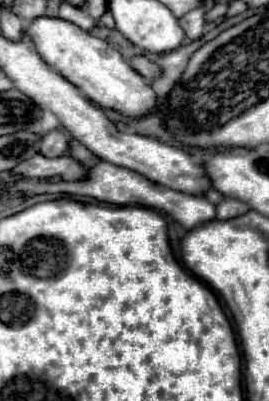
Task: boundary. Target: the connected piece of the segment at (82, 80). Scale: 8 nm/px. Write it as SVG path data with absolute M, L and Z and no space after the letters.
M48 16L34 18L24 32L30 36L36 52L44 58L44 62L48 62L48 66L68 78L74 86L78 86L94 104L118 110L124 116L144 116L156 108L156 94L148 80L140 78L140 74L136 74L136 70L132 70L122 54L108 42L88 34L68 20Z

